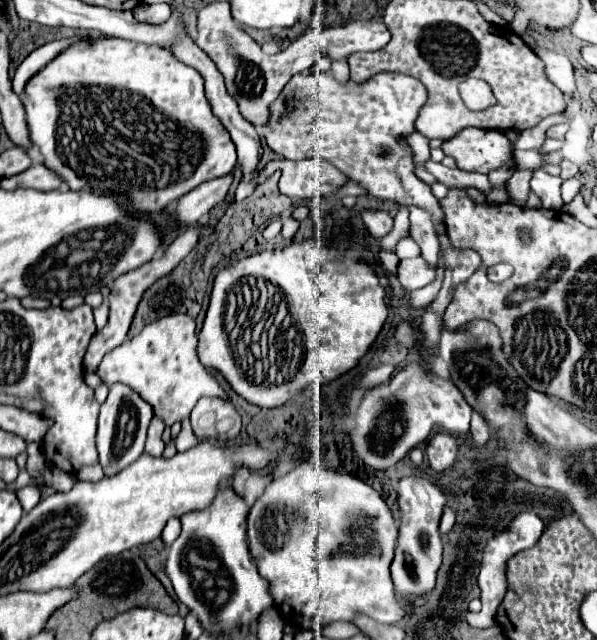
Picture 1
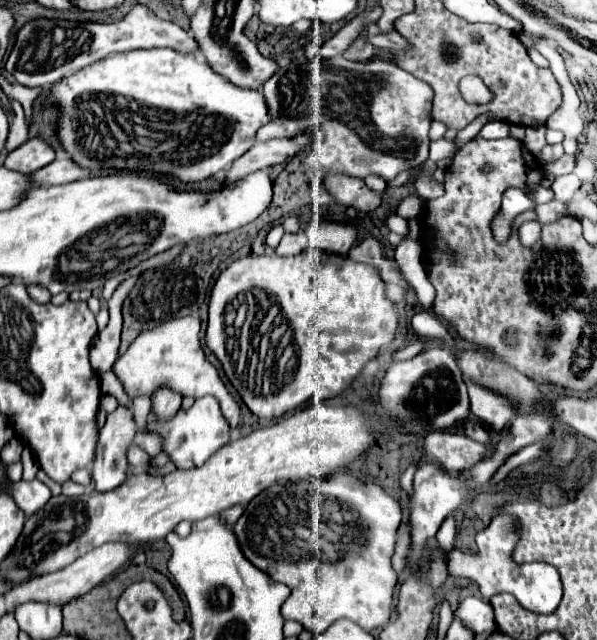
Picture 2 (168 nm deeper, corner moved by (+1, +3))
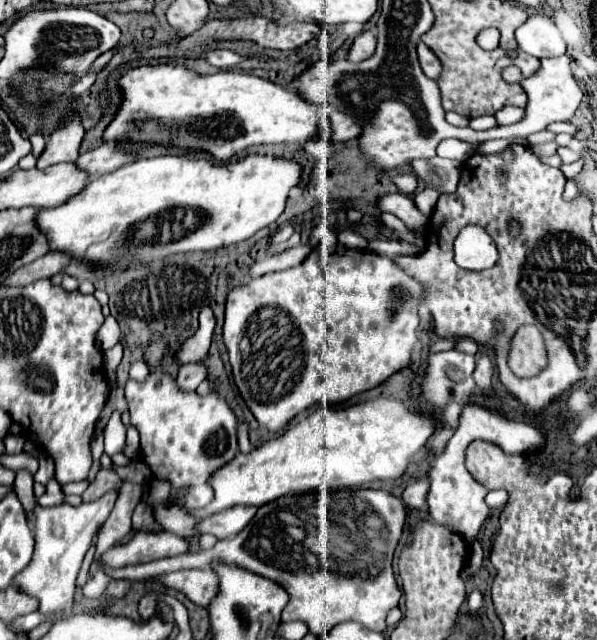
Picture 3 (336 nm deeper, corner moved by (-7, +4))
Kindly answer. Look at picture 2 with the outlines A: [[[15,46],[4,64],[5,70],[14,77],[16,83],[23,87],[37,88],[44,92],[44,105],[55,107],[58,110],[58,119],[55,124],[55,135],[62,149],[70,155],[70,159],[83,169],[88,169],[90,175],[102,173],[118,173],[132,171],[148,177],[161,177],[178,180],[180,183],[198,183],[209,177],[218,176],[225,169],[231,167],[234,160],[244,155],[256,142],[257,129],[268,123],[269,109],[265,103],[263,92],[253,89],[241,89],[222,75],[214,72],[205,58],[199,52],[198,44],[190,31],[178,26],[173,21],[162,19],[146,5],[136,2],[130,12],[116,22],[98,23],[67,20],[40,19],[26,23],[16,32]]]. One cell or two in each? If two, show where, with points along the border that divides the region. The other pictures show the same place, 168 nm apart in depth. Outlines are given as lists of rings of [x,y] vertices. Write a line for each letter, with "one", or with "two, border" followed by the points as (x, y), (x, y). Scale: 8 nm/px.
A: two, border (197, 51), (176, 51), (171, 47), (153, 47), (112, 52), (64, 76), (44, 93)

